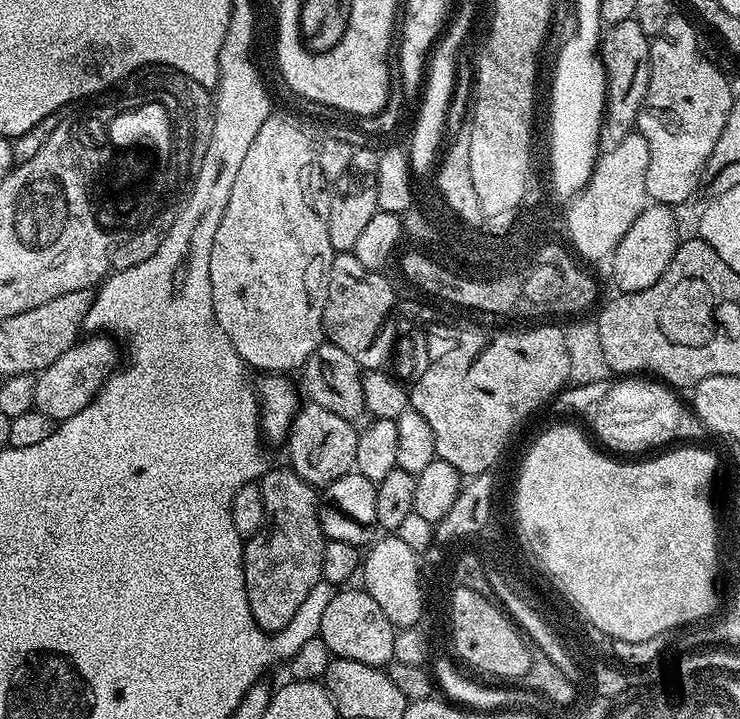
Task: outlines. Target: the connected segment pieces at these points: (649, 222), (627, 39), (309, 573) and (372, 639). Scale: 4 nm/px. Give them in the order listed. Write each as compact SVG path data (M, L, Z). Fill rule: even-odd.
M649 203L634 218L634 226L622 234L622 242L613 250L610 257L612 276L621 293L646 290L646 286L654 286L662 274L666 274L666 266L670 266L670 258L674 258L676 247L680 245L674 211L669 205Z
M635 18L611 25L603 33L600 58L604 61L604 119L600 125L601 145L613 148L636 126L650 82L650 38L642 34Z
M269 467L259 477L260 504L264 507L264 529L257 536L247 537L244 546L244 581L246 582L246 598L250 602L250 614L254 614L254 622L264 632L277 632L291 624L295 615L300 612L302 602L306 602L306 594L314 590L322 580L322 554L326 537L320 525L320 502L318 492L308 484L291 467Z
M352 587L333 591L326 610L322 610L322 626L318 629L318 634L332 651L333 657L384 668L393 661L397 629L390 622L390 618L386 618L382 606L378 606L378 602L374 602L374 598L370 598L370 594L363 587Z

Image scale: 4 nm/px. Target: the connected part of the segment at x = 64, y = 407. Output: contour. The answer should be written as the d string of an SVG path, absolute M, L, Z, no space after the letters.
M92 334L81 339L58 362L54 362L46 371L36 376L34 386L35 409L55 422L68 420L78 410L82 410L96 397L97 392L104 387L104 381L116 371L116 348L109 337L104 334Z

